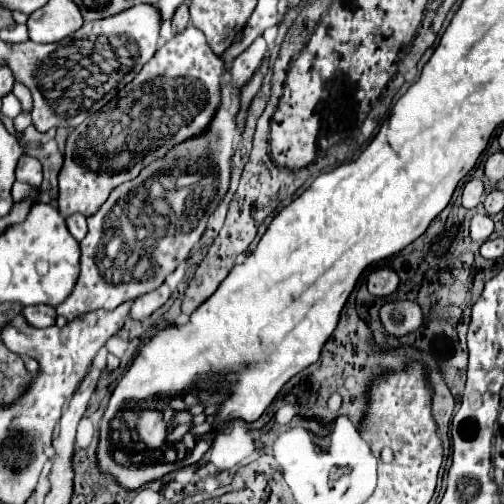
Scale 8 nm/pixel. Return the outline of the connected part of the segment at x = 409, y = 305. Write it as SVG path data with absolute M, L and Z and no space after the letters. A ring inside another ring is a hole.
M397 300L397 302L387 302L383 304L381 312L381 322L389 334L403 336L413 330L417 330L423 322L423 312L417 302L411 300Z

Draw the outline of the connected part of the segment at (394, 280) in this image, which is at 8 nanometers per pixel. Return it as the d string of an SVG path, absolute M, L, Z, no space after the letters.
M379 268L371 272L367 280L367 288L373 296L389 296L397 290L399 286L399 276L393 268Z

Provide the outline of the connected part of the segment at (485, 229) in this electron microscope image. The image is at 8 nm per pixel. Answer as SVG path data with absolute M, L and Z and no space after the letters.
M475 214L471 218L471 238L485 242L493 234L493 220L487 214Z

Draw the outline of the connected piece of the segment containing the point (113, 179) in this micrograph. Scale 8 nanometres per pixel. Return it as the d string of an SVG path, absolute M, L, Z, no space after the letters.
M189 24L181 34L175 34L167 44L163 44L155 56L141 68L141 72L117 92L113 102L105 104L103 110L89 116L81 126L77 126L65 142L65 162L59 172L59 212L65 216L83 214L91 216L105 204L111 190L123 182L137 178L137 174L151 162L163 158L173 146L205 134L217 106L221 106L221 86L225 76L223 60L213 54L201 30Z

